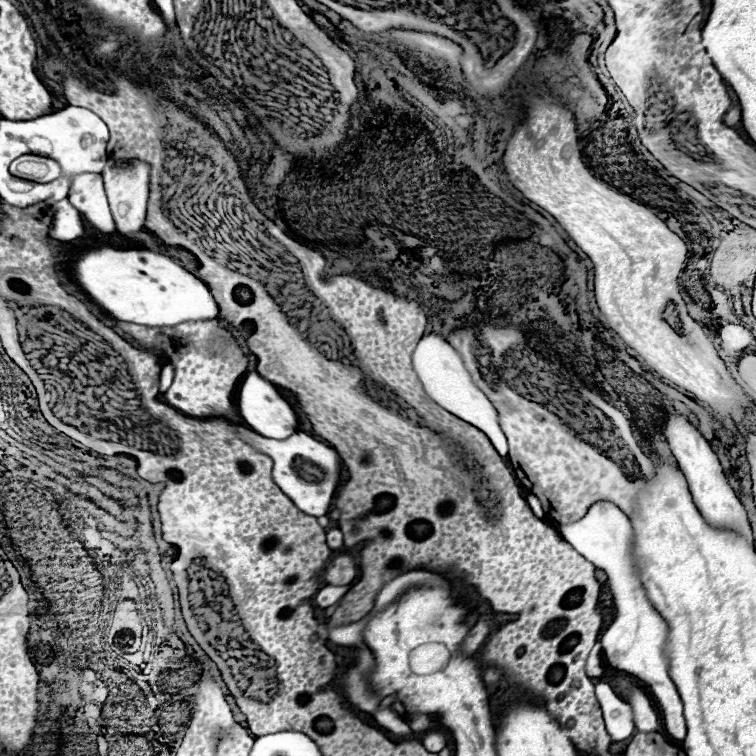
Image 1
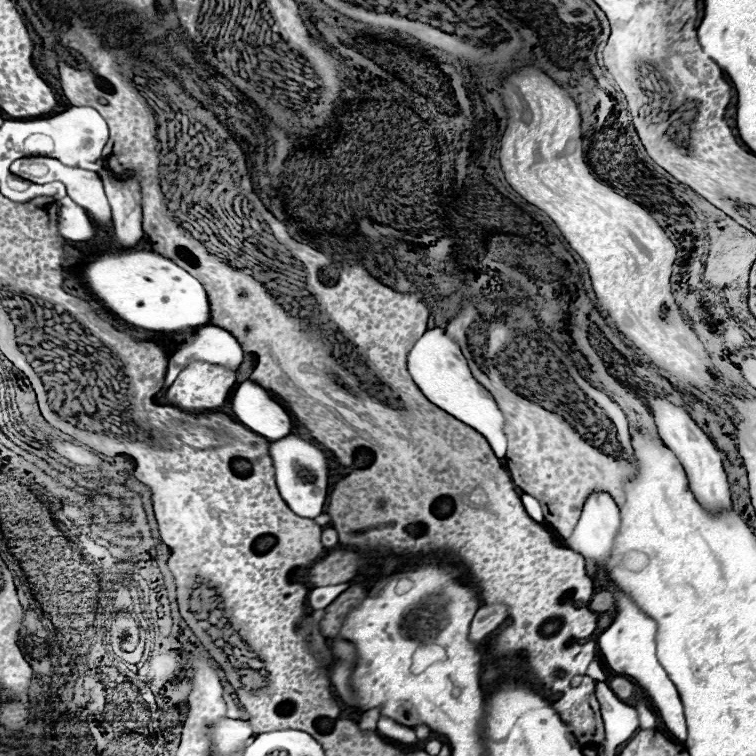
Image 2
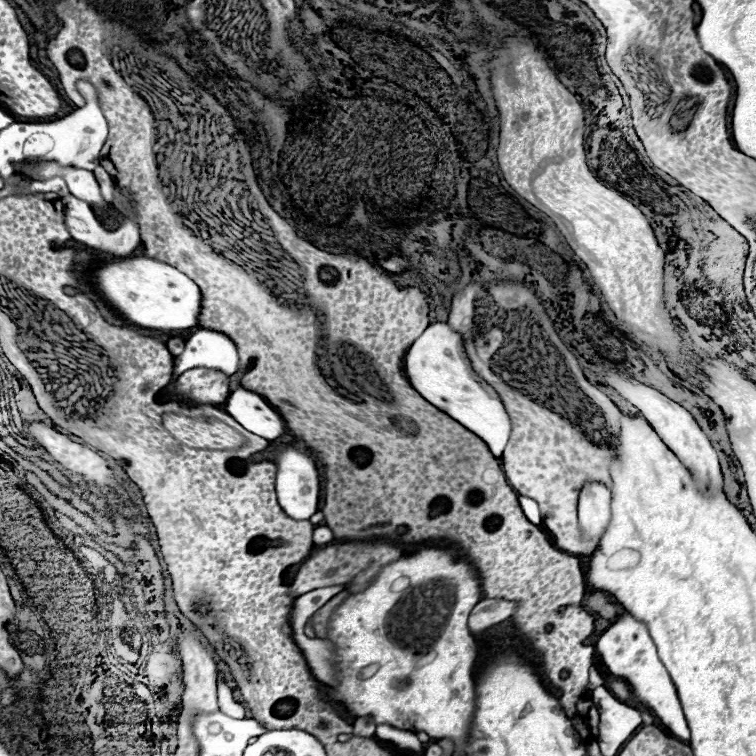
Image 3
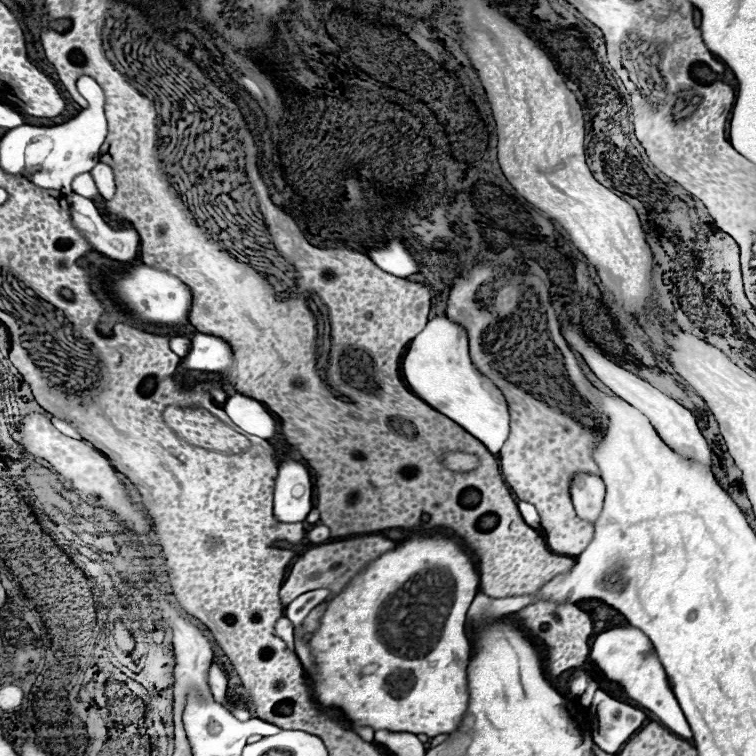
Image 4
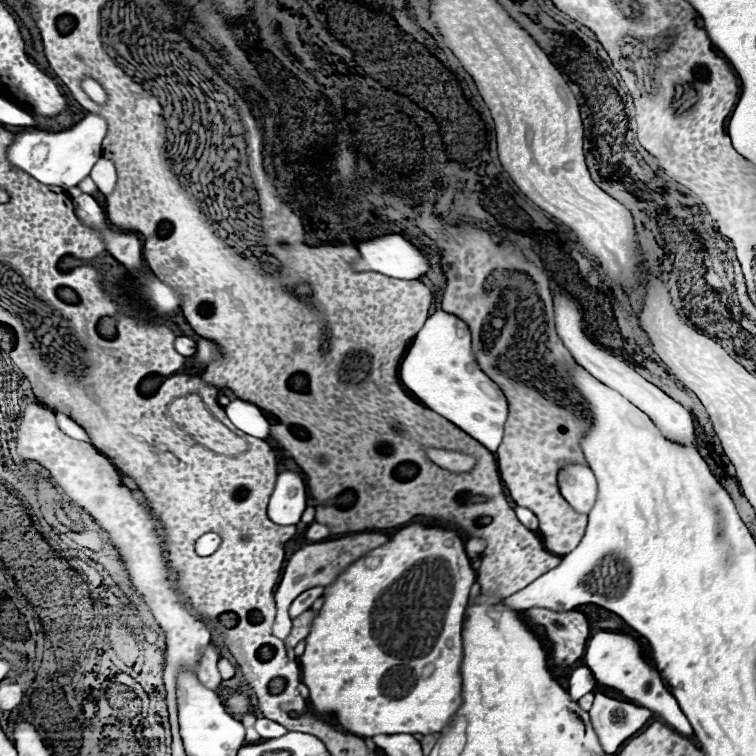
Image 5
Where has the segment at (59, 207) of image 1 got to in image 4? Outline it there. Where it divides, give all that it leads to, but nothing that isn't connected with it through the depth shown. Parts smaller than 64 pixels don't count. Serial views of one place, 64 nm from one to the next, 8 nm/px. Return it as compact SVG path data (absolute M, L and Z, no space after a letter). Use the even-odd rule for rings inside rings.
M68 194L66 200L70 202L74 226L92 242L92 246L98 252L106 254L108 258L126 262L126 264L136 262L140 238L138 238L138 232L134 228L112 230L104 222L96 204L92 200L86 200L84 196Z

